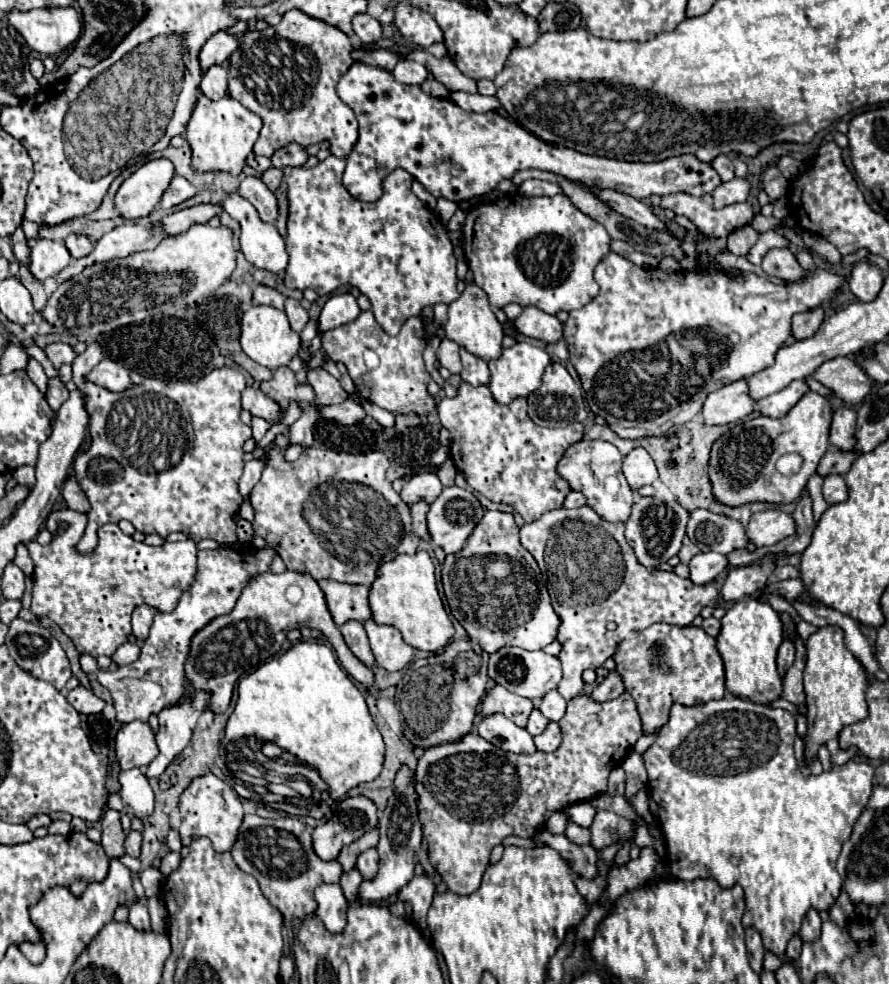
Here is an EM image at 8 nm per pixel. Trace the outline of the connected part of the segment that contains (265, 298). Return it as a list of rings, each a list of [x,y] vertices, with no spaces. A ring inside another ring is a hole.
[[[259,284],[253,290],[253,304],[265,304],[265,306],[283,310],[283,302],[285,302],[285,296],[279,294],[275,288],[267,288],[267,286]]]

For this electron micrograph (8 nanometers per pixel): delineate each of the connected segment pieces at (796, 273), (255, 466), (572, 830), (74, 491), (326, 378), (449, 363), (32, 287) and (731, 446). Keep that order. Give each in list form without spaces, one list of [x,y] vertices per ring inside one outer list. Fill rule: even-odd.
[[[775,248],[769,250],[763,258],[761,268],[767,276],[777,276],[781,280],[801,280],[805,270],[797,264],[795,256],[789,252],[789,248]]]
[[[251,460],[251,462],[245,464],[245,472],[239,480],[239,492],[241,492],[243,498],[249,498],[253,486],[259,482],[261,470],[263,470],[263,460]]]
[[[570,820],[567,821],[565,836],[575,844],[589,844],[589,840],[591,840],[591,834],[589,834],[587,828],[581,828]]]
[[[71,474],[63,486],[63,498],[67,502],[67,506],[75,512],[87,514],[91,510],[91,504],[87,500],[87,496],[83,496],[83,490],[79,488],[79,484],[75,484],[75,476]]]
[[[321,368],[307,372],[307,384],[313,388],[317,402],[323,404],[323,406],[341,404],[347,398],[347,394],[343,392],[339,380],[333,378],[329,372],[325,372]]]
[[[443,340],[437,350],[437,360],[443,368],[447,368],[451,374],[461,372],[461,360],[459,360],[459,346],[453,340]]]
[[[20,266],[19,276],[22,284],[32,295],[34,308],[38,312],[41,312],[48,300],[48,296],[44,290],[44,285],[33,277],[26,266]]]
[[[807,392],[783,418],[753,418],[737,424],[719,440],[711,450],[709,476],[715,488],[715,498],[727,506],[749,504],[751,500],[767,500],[771,504],[793,502],[801,496],[807,480],[815,474],[819,460],[829,450],[829,426],[831,404],[827,396]],[[789,452],[797,452],[803,458],[803,466],[793,476],[781,476],[775,470],[775,462]]]

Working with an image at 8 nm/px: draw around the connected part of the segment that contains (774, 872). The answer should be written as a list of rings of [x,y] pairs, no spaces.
[[[725,696],[721,700],[709,700],[709,702],[697,704],[697,706],[673,704],[669,722],[661,728],[657,742],[643,754],[645,768],[647,768],[647,774],[649,774],[649,792],[651,792],[651,798],[659,804],[657,816],[661,820],[663,838],[667,840],[667,854],[669,854],[667,868],[669,868],[671,876],[681,878],[681,880],[713,878],[713,880],[719,882],[721,888],[733,888],[735,884],[739,884],[745,890],[747,924],[761,932],[765,948],[769,952],[777,954],[779,958],[785,956],[787,942],[799,932],[801,922],[811,908],[829,910],[835,904],[835,900],[841,892],[841,886],[843,886],[843,880],[835,870],[837,856],[839,856],[843,844],[847,842],[847,838],[851,836],[853,824],[859,818],[859,814],[863,812],[863,808],[865,808],[865,804],[867,804],[867,800],[873,792],[873,766],[869,766],[867,762],[849,760],[843,766],[833,764],[833,768],[829,772],[821,772],[819,776],[803,774],[803,770],[801,770],[801,766],[799,766],[799,762],[795,760],[795,754],[793,754],[795,738],[797,738],[795,716],[791,712],[779,710],[779,708],[767,708],[763,704],[755,704],[755,702],[745,700],[745,698]]]

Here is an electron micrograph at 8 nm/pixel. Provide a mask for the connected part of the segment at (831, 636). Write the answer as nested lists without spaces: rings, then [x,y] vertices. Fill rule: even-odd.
[[[823,626],[807,640],[807,666],[803,672],[803,684],[807,694],[807,738],[805,738],[805,760],[817,754],[817,748],[831,738],[837,738],[843,726],[861,722],[869,716],[865,686],[867,672],[863,664],[845,648],[843,630],[835,626]]]

